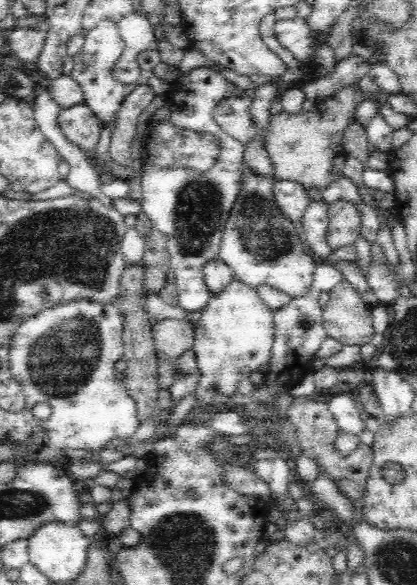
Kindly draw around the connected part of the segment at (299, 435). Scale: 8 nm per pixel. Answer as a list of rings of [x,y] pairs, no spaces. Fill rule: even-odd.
[[[295,399],[290,406],[287,415],[288,422],[295,427],[294,440],[300,446],[302,455],[309,457],[316,463],[317,475],[327,474],[330,480],[340,491],[347,496],[356,507],[358,502],[366,496],[366,482],[369,469],[372,465],[373,449],[361,444],[352,453],[342,455],[335,449],[335,439],[342,432],[339,431],[338,422],[334,414],[329,410],[329,405],[322,401],[306,401],[306,399]]]

